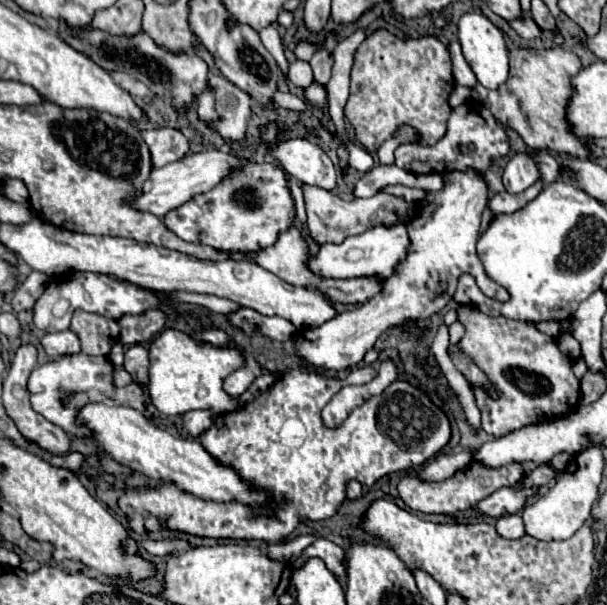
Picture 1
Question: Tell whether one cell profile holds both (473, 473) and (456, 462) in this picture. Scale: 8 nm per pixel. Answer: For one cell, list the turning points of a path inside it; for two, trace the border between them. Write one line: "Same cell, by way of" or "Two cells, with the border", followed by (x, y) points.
Two cells, with the border (411, 475), (417, 481), (441, 482), (442, 480), (450, 479), (456, 472), (462, 471), (462, 468), (468, 466), (473, 459)

